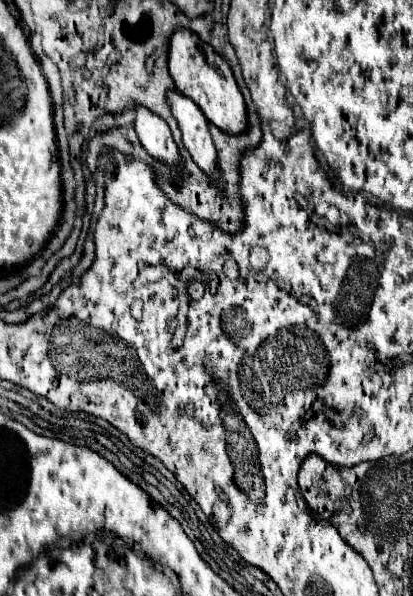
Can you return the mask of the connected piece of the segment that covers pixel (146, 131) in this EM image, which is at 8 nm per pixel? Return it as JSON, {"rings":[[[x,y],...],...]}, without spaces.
{"rings":[[[145,107],[135,109],[135,131],[143,149],[161,165],[179,167],[179,147],[171,137],[169,125],[155,113]]]}

